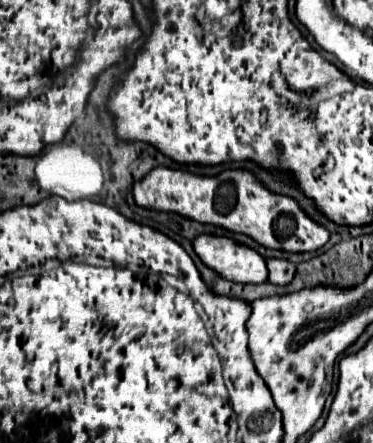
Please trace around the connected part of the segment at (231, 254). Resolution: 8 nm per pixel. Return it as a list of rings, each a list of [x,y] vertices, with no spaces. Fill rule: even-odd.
[[[206,234],[198,236],[192,246],[200,260],[218,276],[224,276],[224,280],[236,284],[262,284],[268,280],[266,260],[248,246],[236,244],[224,236]]]

